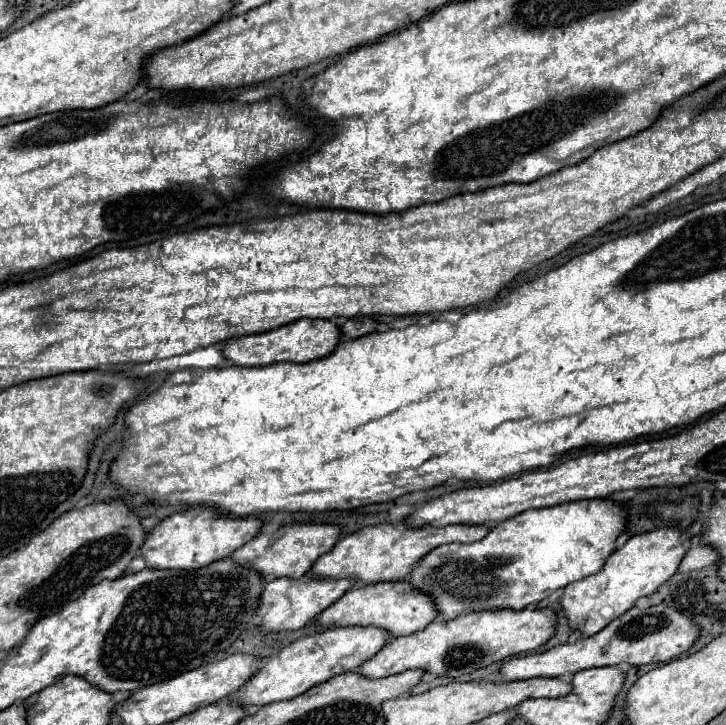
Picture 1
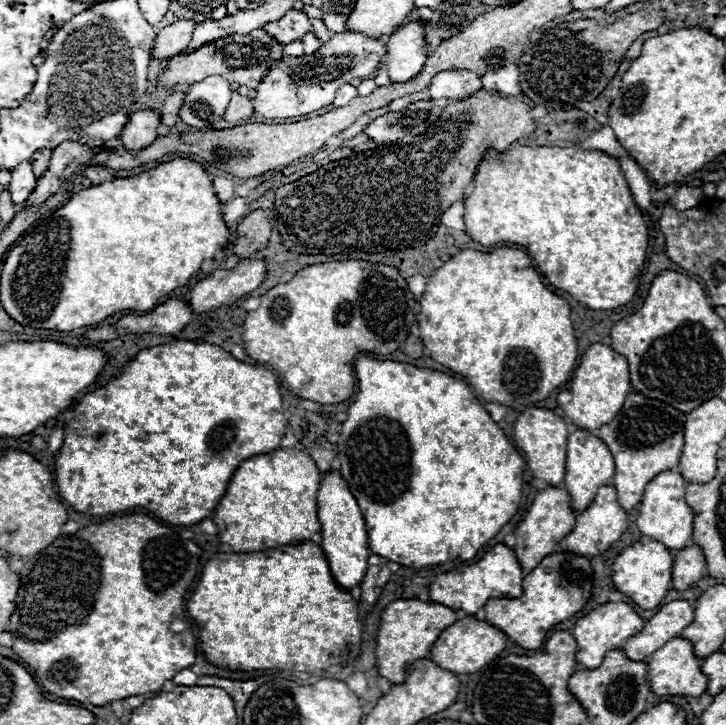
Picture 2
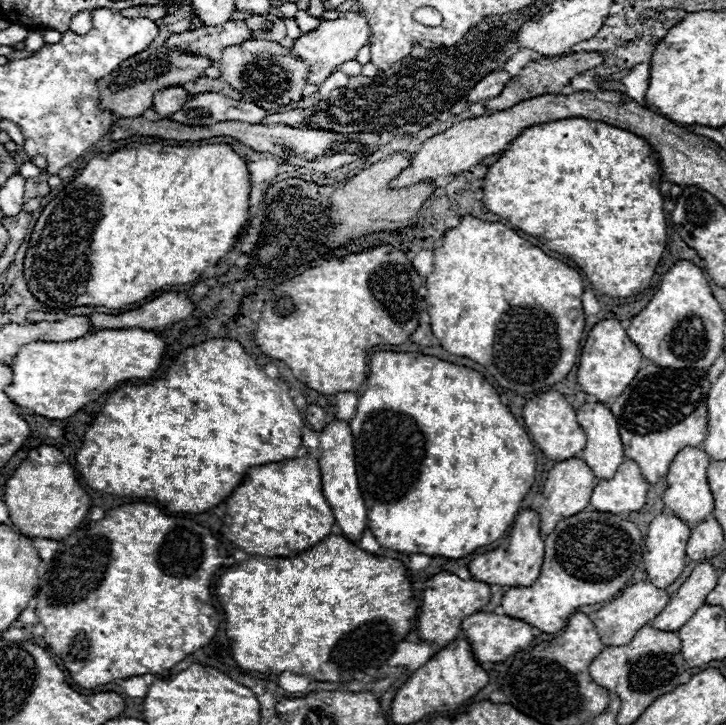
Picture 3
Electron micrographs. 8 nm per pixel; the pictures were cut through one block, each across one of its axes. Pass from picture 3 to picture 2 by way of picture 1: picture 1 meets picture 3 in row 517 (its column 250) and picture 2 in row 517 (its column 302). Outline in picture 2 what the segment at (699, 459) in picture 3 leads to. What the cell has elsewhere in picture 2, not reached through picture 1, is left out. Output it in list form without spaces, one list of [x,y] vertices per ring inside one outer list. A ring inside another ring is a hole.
[[[660,472],[654,480],[650,480],[644,492],[644,498],[638,506],[638,518],[636,518],[638,530],[644,536],[664,544],[668,550],[674,550],[674,552],[682,550],[692,542],[694,512],[686,504],[684,492],[686,492],[686,482],[678,472]]]

